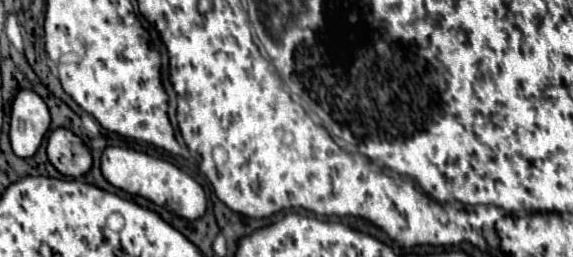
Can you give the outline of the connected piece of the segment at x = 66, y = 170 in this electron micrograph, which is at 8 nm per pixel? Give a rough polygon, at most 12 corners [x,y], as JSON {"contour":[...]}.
{"contour":[[66,128],[48,136],[48,160],[80,178],[92,168],[90,148]]}

